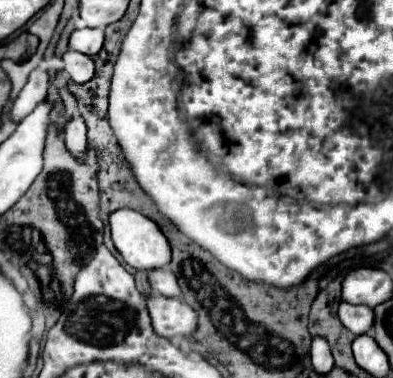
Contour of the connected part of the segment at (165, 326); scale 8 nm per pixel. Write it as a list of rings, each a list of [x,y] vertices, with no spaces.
[[[159,294],[145,296],[153,330],[159,336],[171,338],[181,334],[183,338],[191,336],[193,328],[197,328],[197,316],[193,308],[189,308],[181,298],[167,298]]]

